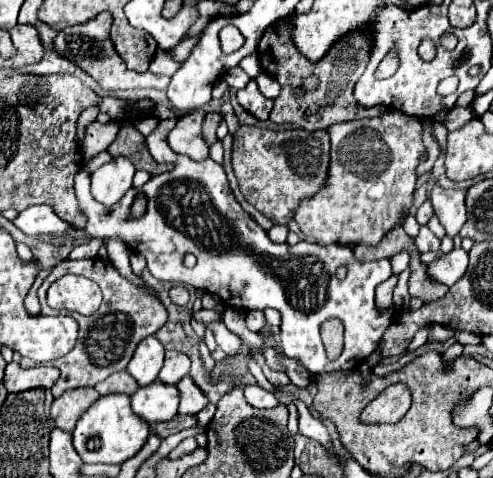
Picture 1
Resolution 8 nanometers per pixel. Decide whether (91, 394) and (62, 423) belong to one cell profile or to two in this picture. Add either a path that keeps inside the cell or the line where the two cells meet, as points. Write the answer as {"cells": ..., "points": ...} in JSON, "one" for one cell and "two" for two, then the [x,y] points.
{"cells":"one","points":[[75,407]]}

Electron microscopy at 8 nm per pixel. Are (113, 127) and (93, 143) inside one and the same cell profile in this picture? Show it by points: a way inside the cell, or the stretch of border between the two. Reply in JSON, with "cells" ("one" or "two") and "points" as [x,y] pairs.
{"cells":"one","points":[[102,140]]}

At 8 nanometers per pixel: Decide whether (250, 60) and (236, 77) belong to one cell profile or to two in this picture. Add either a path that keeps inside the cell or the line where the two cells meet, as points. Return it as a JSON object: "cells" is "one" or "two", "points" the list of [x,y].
{"cells":"two","points":[[238,66],[241,67],[241,69],[243,69],[243,71],[245,71],[245,73],[249,75],[249,77],[252,77],[252,80]]}

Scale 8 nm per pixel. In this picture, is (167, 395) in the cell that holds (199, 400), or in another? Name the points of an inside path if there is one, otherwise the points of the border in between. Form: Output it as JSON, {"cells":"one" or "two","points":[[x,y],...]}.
{"cells":"two","points":[[175,385],[175,387],[177,387],[178,389],[178,392],[180,393],[180,403],[177,411],[178,414]]}

